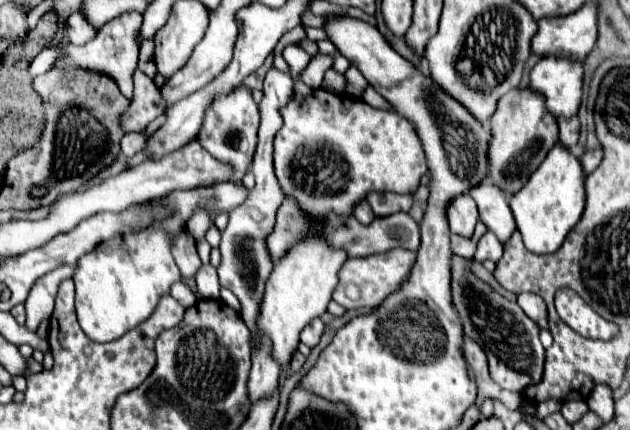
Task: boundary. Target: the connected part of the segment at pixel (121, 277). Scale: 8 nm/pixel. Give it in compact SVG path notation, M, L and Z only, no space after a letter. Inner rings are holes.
M219 183L209 187L195 187L195 189L175 189L165 197L157 197L147 201L149 207L163 207L171 211L165 219L153 219L141 233L129 233L129 237L113 237L113 241L105 241L105 245L93 249L93 253L85 253L81 261L77 261L77 273L73 273L73 281L77 285L75 307L81 329L91 341L113 341L125 335L129 329L137 327L145 321L157 301L169 295L169 289L175 281L181 279L181 271L171 255L173 239L185 229L187 221L195 213L195 207L207 211L211 219L219 213L229 213L245 201L249 189L237 183Z

